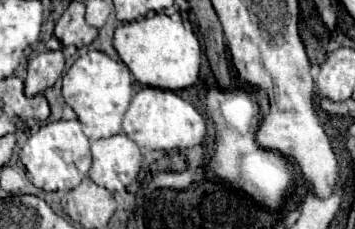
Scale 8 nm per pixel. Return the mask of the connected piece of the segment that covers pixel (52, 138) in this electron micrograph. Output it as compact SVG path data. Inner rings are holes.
M59 120L59 122L43 124L39 132L33 134L27 140L27 144L21 148L19 158L25 166L29 182L47 192L51 190L69 192L73 186L77 186L87 176L91 168L89 140L81 130L79 120Z

